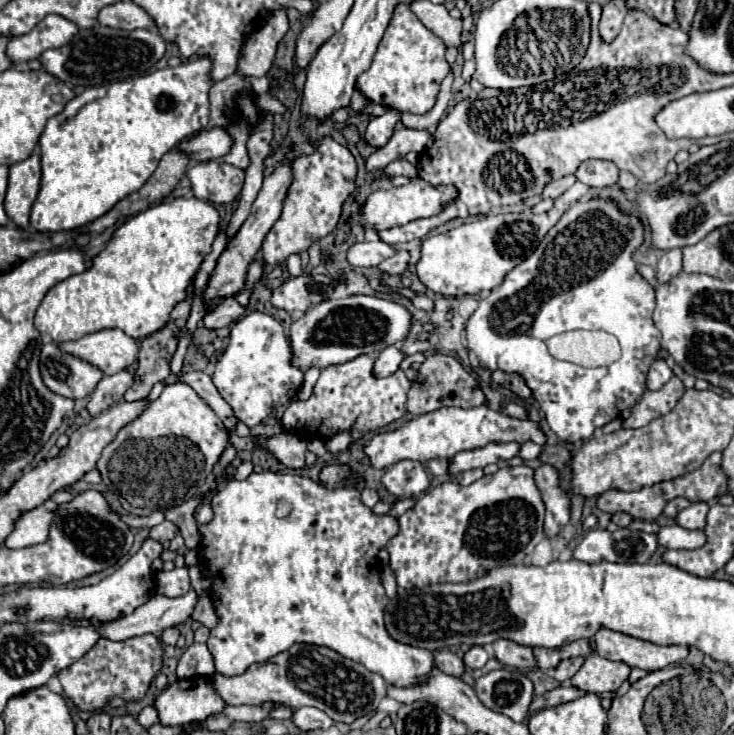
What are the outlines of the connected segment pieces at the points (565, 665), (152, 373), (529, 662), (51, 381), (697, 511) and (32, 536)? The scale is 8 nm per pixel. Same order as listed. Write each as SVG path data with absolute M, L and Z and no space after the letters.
M577 656L577 658L569 658L569 660L563 660L557 668L555 668L555 680L561 682L561 684L567 684L575 672L583 666L583 656Z
M191 282L189 288L187 288L187 296L185 296L185 300L181 300L181 302L173 308L169 322L167 322L161 330L157 330L157 332L153 332L153 334L145 336L145 338L141 340L139 366L137 366L137 370L135 370L135 374L133 374L133 376L135 376L133 386L125 392L125 400L131 402L131 400L145 398L145 396L151 392L151 388L153 388L155 382L163 382L163 380L169 378L169 374L171 374L171 372L169 372L169 362L171 362L171 356L173 356L173 352L175 352L175 348L177 348L179 334L181 334L181 330L185 328L185 322L187 322L187 318L189 318L191 300L193 300L193 282Z
M495 640L493 644L493 656L503 662L505 666L511 666L511 668L519 668L519 670L525 670L525 668L537 668L535 666L535 656L531 652L529 646L521 646L517 642L511 642L511 640Z
M55 342L41 348L41 376L49 390L65 398L77 400L89 396L97 382L103 378L103 372L67 352L61 352Z
M695 502L691 504L689 508L681 510L675 518L675 522L683 528L689 528L689 530L695 530L695 528L705 528L705 518L707 518L707 502Z
M45 500L41 506L23 512L15 524L13 532L5 538L7 548L23 548L31 544L39 544L47 540L47 526L51 524L51 518L55 516L55 502Z

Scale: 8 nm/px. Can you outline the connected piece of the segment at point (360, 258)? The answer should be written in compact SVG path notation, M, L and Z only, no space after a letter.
M365 228L365 242L361 244L353 244L347 252L347 260L351 266L379 266L385 258L393 256L397 250L389 244L385 244L380 240L376 233L370 228Z

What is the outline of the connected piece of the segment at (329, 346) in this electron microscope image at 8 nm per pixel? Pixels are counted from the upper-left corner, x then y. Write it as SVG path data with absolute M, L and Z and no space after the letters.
M347 296L339 300L335 298L325 300L319 306L313 306L311 310L307 310L299 320L291 324L291 330L289 330L291 364L299 370L309 370L311 366L327 368L331 364L343 364L351 358L357 358L359 354L377 354L385 346L405 340L409 328L411 328L411 314L399 302L379 298L379 296Z

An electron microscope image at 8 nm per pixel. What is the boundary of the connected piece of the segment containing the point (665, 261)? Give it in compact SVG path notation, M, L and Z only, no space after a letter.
M673 248L673 250L667 250L663 254L663 258L659 260L657 264L657 280L659 284L663 282L669 282L673 276L677 276L681 272L681 250L679 248Z

